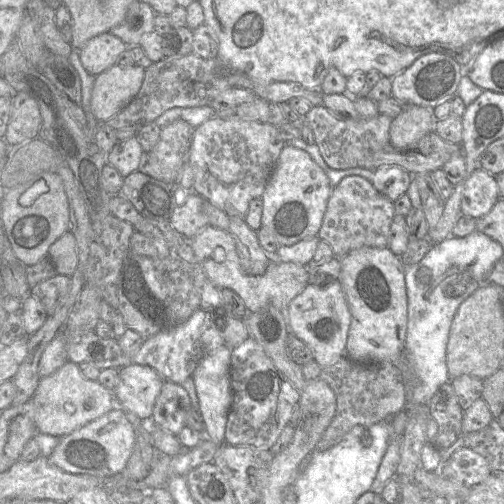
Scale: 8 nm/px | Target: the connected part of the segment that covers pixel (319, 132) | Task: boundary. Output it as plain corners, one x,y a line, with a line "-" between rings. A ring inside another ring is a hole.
323,105
310,108
304,118
314,134
314,143
318,146
321,156
327,165
335,170
361,168
369,154
374,154
390,145
390,125
393,118
378,114
374,118
358,118
356,120
341,120
333,116

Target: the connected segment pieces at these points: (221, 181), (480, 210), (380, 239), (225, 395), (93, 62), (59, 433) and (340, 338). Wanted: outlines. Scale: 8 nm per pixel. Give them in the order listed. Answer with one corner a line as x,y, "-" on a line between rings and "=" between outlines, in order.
215,116
193,133
188,157
194,175
192,190
228,215
244,218
251,200
261,198
285,145
272,124
=
479,167
466,180
461,202
462,214
479,219
487,215
499,199
497,176
=
346,176
333,187
317,236
332,248
341,259
364,246
388,247
390,225
395,215
394,204
361,176
=
222,345
206,355
192,374
199,400
200,413
205,423
206,437
216,443
225,441
228,412
231,406
230,382
231,348
=
104,32
89,39
78,52
84,69
97,76
117,64
119,55
127,48
120,38
=
67,361
53,374
40,378
32,400
36,407
35,421
38,432
59,438
98,419
117,405
111,390
97,380
83,377
78,365
71,361
=
338,279
326,286
308,283
289,303
285,313
289,332
309,346
314,360
321,368
331,365
340,357
346,355
351,313

